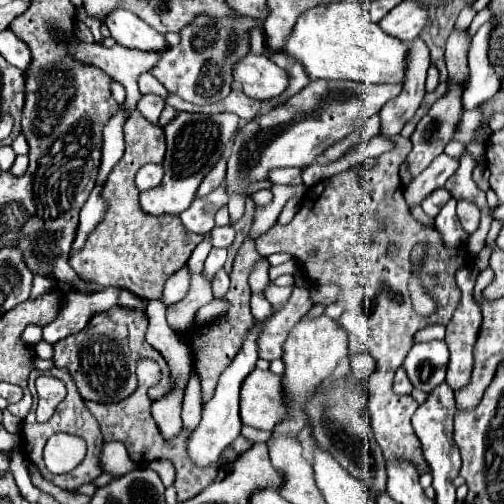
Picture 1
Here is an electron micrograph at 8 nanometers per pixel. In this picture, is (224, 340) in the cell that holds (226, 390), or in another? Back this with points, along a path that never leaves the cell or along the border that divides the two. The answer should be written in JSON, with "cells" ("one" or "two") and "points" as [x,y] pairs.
{"cells":"two","points":[[204,404],[212,399],[222,372],[232,363],[232,360],[242,349],[246,334],[257,324]]}

